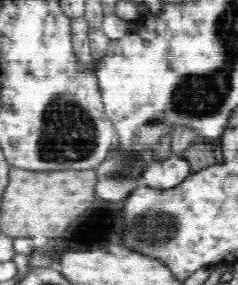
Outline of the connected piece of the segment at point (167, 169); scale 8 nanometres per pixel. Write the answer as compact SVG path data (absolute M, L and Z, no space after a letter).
M170 155L166 159L152 163L141 176L144 185L153 190L172 190L180 186L190 173L191 167L188 161L182 156Z

